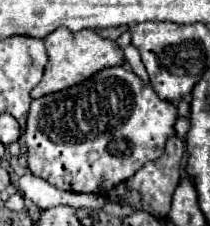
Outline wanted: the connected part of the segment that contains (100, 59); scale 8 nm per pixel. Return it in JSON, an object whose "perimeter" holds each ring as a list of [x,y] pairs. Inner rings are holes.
{"perimeter":[[[57,28],[55,32],[51,32],[45,38],[45,46],[47,46],[49,62],[45,66],[45,76],[35,86],[35,90],[31,92],[31,98],[41,98],[45,94],[71,88],[71,86],[75,86],[75,84],[91,78],[93,74],[105,70],[105,68],[123,66],[125,64],[125,54],[119,48],[119,44],[115,40],[101,38],[95,30],[79,30],[79,32],[73,34],[67,28]]]}

